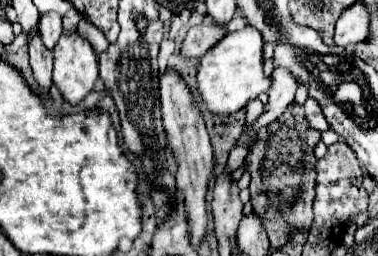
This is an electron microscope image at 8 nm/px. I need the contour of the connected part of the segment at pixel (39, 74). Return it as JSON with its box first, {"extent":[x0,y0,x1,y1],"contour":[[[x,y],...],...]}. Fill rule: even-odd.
{"extent":[28,34,54,94],"contour":[[[38,34],[28,42],[28,50],[30,50],[30,66],[34,72],[34,78],[42,94],[48,94],[52,86],[52,56],[54,54],[48,48],[44,48]]]}

